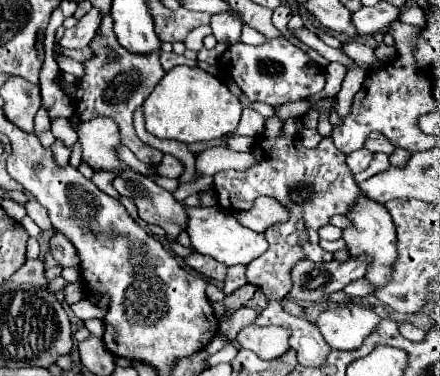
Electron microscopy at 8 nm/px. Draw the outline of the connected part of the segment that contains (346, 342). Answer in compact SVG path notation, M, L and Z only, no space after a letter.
M339 306L321 312L315 326L333 350L355 350L361 346L365 336L373 332L379 320L381 318L371 308Z

